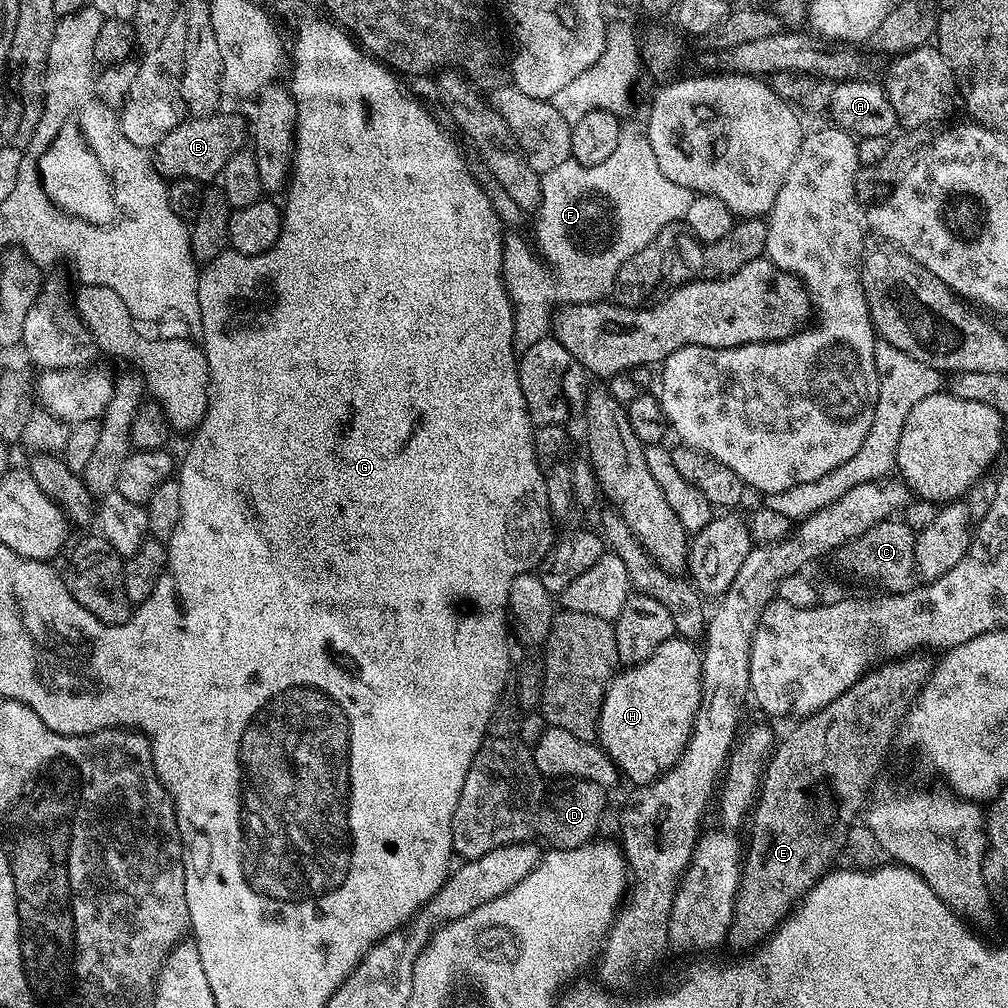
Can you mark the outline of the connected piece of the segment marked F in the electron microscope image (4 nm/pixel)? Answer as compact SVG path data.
M625 123L621 127L618 150L614 150L606 162L598 162L598 166L582 166L570 158L562 162L562 166L554 166L554 170L543 173L540 185L544 191L544 256L552 263L556 277L552 277L547 266L524 245L522 237L512 234L504 237L504 285L516 309L514 339L520 350L534 346L534 342L549 335L552 317L559 304L607 301L613 295L612 287L622 265L651 244L663 228L681 223L686 210L690 210L694 195L686 186L678 186L678 182L670 182L670 178L662 174L662 166L658 166L658 158L654 158L654 146L650 146L648 130L643 123Z

